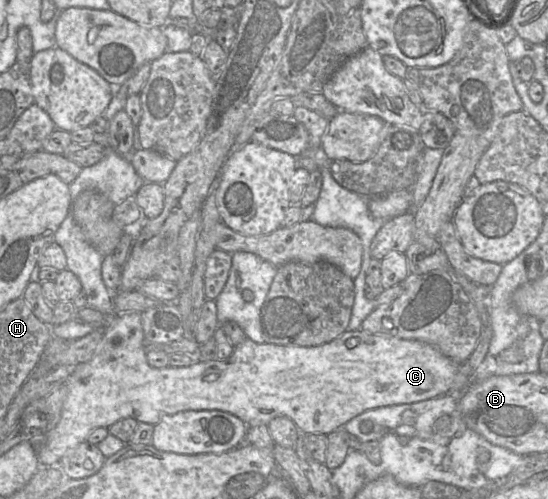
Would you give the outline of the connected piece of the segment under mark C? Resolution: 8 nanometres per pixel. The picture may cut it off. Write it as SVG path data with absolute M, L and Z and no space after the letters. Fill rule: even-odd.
M140 312L113 315L92 359L75 366L65 382L67 394L60 420L37 451L40 466L58 466L68 451L86 441L97 428L109 428L126 418L156 425L163 416L186 410L224 411L240 418L247 426L267 426L273 418L285 416L296 424L302 434L328 435L367 410L415 403L449 393L461 366L430 344L368 333L362 328L346 330L328 343L311 347L256 343L247 337L225 360L195 361L186 367L151 367L147 362L146 343ZM351 337L361 340L353 349L346 346L346 341Z

